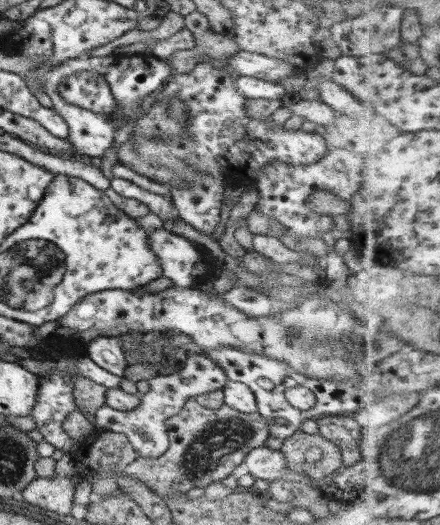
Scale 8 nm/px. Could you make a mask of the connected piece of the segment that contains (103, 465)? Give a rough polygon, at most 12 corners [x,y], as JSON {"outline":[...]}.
{"outline":[[186,399],[155,458],[99,430],[72,454],[91,484],[129,475],[166,499],[226,478],[271,436],[259,412]]}

